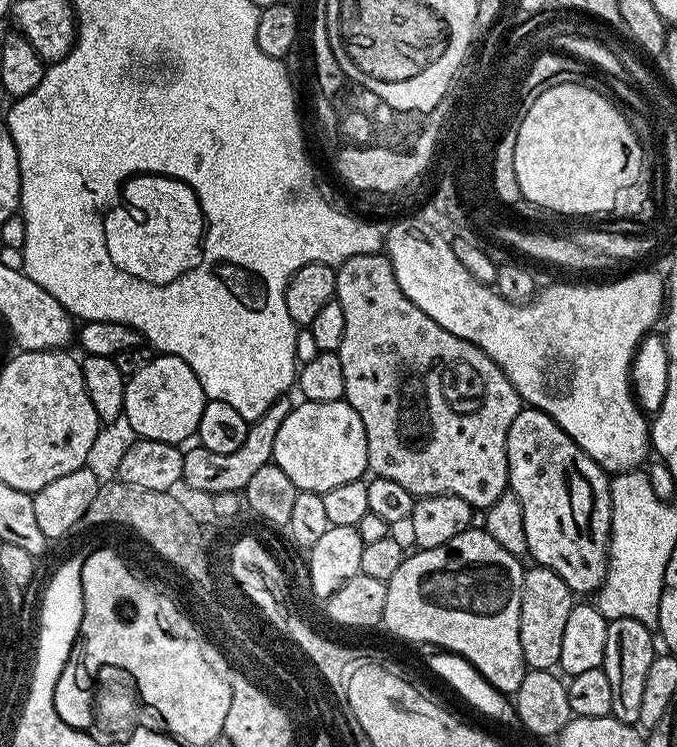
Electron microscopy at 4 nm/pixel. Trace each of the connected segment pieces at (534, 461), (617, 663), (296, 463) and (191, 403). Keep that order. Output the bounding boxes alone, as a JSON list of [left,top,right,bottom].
[[506,406,612,594],[602,618,658,725],[272,399,368,494],[123,354,206,445]]

